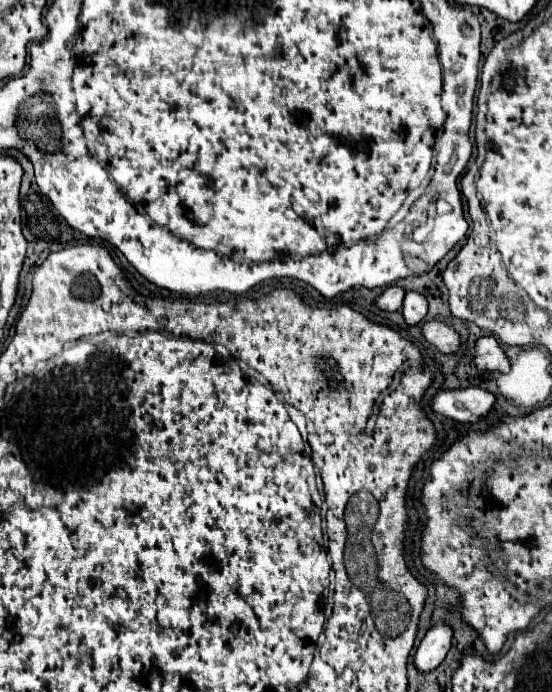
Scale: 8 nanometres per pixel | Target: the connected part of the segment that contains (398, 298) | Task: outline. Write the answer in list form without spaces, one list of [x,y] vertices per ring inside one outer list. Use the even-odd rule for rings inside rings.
[[[386,287],[384,293],[376,299],[376,307],[382,311],[398,311],[402,305],[404,289],[400,287]]]

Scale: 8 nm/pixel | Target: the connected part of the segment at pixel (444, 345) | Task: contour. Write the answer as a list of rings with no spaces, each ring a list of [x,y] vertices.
[[[426,321],[422,325],[422,335],[440,353],[456,353],[460,349],[460,335],[440,321]]]

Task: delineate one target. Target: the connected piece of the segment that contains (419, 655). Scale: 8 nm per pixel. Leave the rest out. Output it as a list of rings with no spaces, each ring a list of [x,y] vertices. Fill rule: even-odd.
[[[446,623],[434,625],[424,635],[414,655],[414,667],[418,669],[420,675],[434,671],[444,661],[446,653],[450,651],[450,641],[452,641],[452,629]]]

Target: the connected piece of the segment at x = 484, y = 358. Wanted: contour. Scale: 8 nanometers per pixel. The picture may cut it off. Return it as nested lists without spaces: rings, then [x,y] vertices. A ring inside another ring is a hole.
[[[480,337],[474,345],[474,367],[478,371],[502,371],[506,373],[506,355],[494,337]]]

